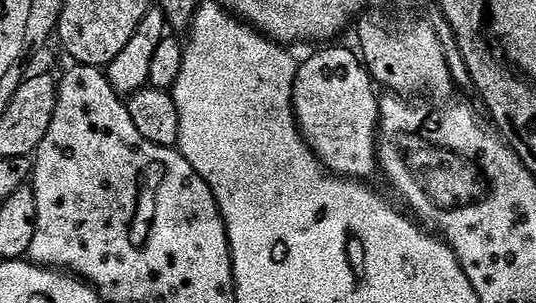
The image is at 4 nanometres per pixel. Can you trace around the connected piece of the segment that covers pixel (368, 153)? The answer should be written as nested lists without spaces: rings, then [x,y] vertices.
[[[327,45],[324,47],[327,47],[324,49],[324,51],[319,51],[316,53],[316,55],[311,55],[308,57],[307,60],[302,60],[302,62],[299,63],[299,72],[297,73],[297,77],[295,78],[295,88],[293,89],[293,101],[291,102],[291,106],[295,109],[295,122],[299,124],[299,131],[303,134],[303,139],[305,140],[308,145],[311,147],[311,152],[315,154],[315,158],[319,160],[320,163],[323,164],[324,167],[327,168],[328,171],[331,172],[332,175],[341,175],[344,179],[357,179],[360,181],[367,181],[370,180],[370,175],[374,173],[374,171],[377,171],[377,140],[379,138],[379,101],[380,96],[378,94],[375,95],[375,91],[377,92],[376,84],[373,82],[371,74],[368,73],[367,68],[363,66],[362,58],[354,50],[351,51],[347,47],[331,47],[335,45]]]

